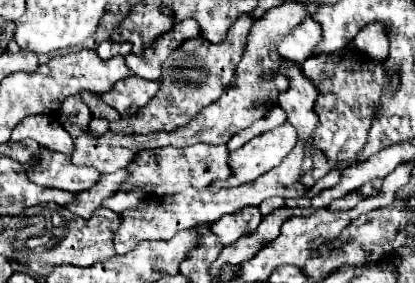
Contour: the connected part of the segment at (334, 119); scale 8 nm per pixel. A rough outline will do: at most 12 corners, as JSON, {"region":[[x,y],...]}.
{"region":[[357,50],[311,56],[319,126],[305,148],[341,170],[399,74]]}

